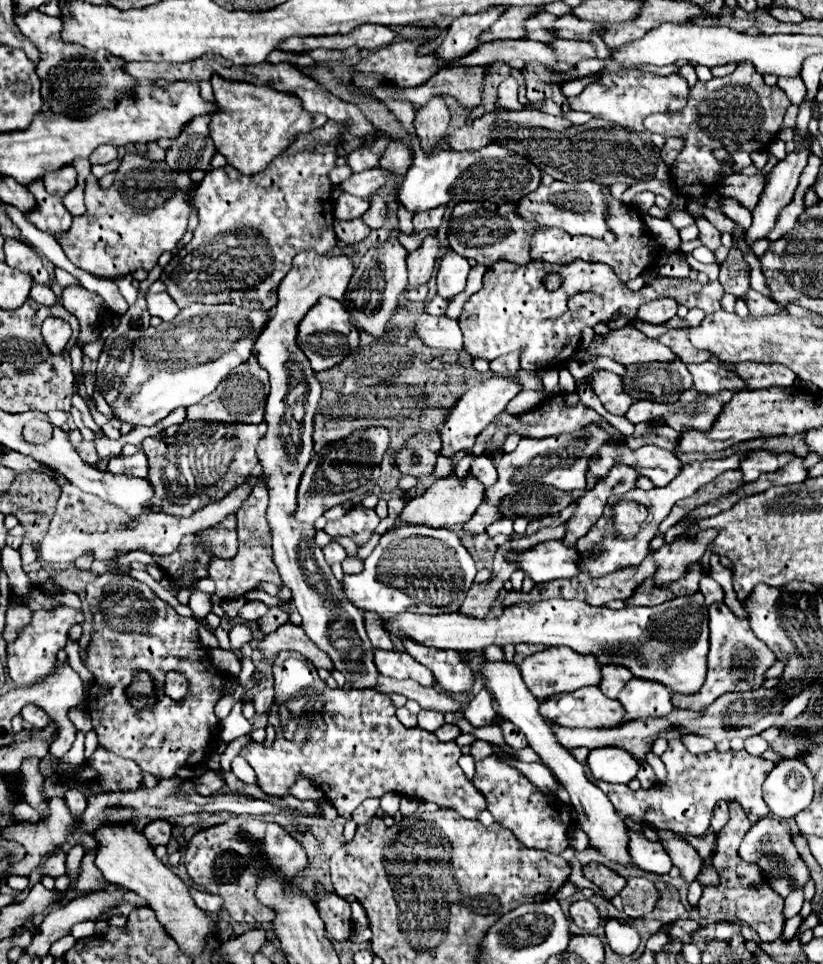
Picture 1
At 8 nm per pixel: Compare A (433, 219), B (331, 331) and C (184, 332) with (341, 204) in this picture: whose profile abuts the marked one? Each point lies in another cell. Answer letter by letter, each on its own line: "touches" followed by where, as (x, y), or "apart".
A: apart
B: apart
C: apart

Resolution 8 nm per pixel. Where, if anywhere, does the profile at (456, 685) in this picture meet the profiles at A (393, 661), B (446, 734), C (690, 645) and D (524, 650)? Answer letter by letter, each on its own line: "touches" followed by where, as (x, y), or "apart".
A: touches (422, 664)
B: apart
C: touches (431, 647)
D: apart

